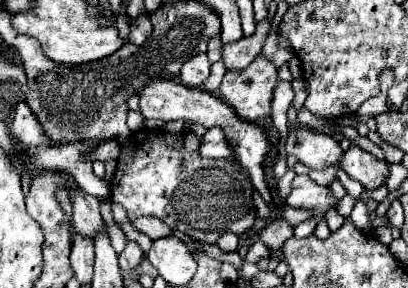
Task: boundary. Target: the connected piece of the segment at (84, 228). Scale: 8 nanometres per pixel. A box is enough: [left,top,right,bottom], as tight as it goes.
[69,188,101,238]

